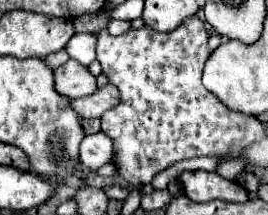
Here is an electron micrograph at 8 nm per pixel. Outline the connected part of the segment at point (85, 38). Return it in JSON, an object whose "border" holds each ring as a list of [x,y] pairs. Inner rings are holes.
{"border":[[[76,33],[66,45],[66,53],[82,65],[90,65],[96,59],[96,35]]]}

